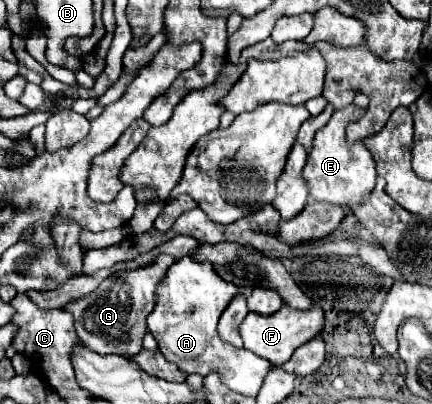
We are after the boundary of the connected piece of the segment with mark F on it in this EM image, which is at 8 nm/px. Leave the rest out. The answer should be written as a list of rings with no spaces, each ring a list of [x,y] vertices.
[[[283,304],[281,310],[277,310],[271,316],[249,312],[245,320],[241,322],[239,330],[241,330],[241,338],[247,350],[255,352],[261,358],[267,358],[273,364],[283,366],[301,344],[305,344],[307,340],[323,332],[323,310],[319,306],[313,306],[311,310],[295,310]]]

